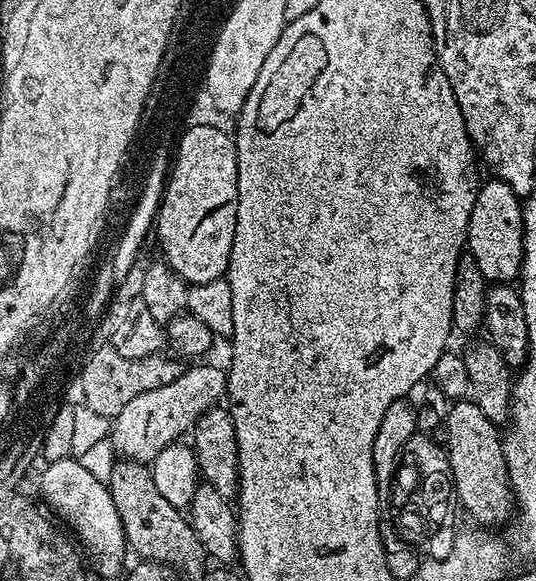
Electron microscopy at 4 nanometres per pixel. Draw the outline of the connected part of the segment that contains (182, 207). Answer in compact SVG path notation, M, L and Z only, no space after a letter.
M194 125L181 137L162 191L156 231L164 261L191 286L226 277L230 268L238 210L238 152L233 136L214 125Z

